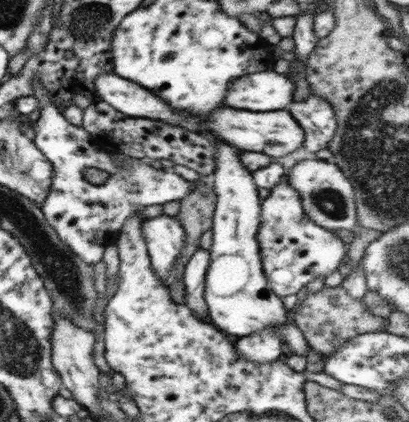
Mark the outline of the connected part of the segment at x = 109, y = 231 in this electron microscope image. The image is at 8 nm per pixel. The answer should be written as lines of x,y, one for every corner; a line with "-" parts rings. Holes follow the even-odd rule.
39,81
32,85
39,108
34,126
34,143
51,161
54,170
49,195
40,208
45,221
55,230
59,239
87,265
101,261
103,251
108,246
116,245
121,226
133,212
173,200
182,201
194,189
192,181
185,180
170,169
155,169
128,155
126,162
116,162
110,155
111,151
105,151
98,139
63,116
62,109
53,104
48,90
-
85,168
99,168
110,175
103,184
91,184
83,177

